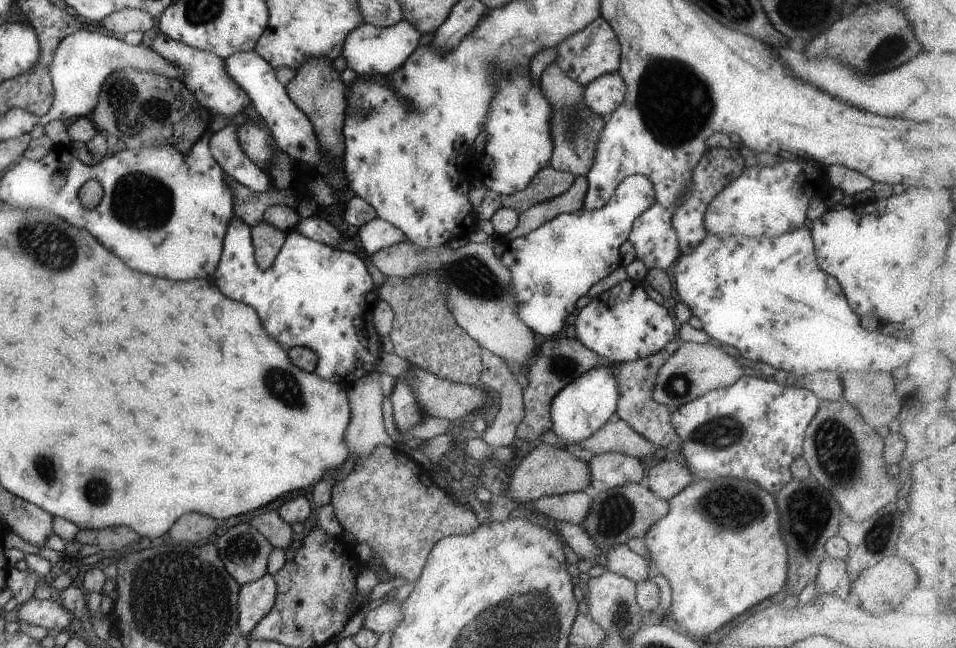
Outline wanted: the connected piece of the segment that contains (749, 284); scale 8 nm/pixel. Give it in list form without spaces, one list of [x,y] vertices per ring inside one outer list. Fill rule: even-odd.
[[[808,223],[800,225],[798,228],[782,233],[774,238],[768,237],[745,237],[742,235],[734,235],[728,238],[712,235],[708,233],[702,242],[687,255],[683,253],[676,260],[676,264],[672,266],[672,277],[676,283],[676,292],[678,292],[679,300],[685,302],[692,310],[692,315],[698,316],[703,324],[703,330],[711,336],[713,340],[717,340],[722,345],[731,344],[740,352],[742,358],[754,360],[754,362],[766,362],[772,364],[776,370],[786,371],[790,376],[806,376],[819,370],[836,371],[837,373],[857,372],[857,373],[891,373],[900,367],[907,367],[916,348],[910,342],[902,342],[896,340],[892,336],[884,336],[878,332],[869,332],[858,324],[858,316],[852,312],[852,308],[846,302],[846,296],[842,294],[840,284],[828,276],[826,272],[822,272],[816,264],[816,256],[814,256],[815,246],[811,237],[811,228]]]

